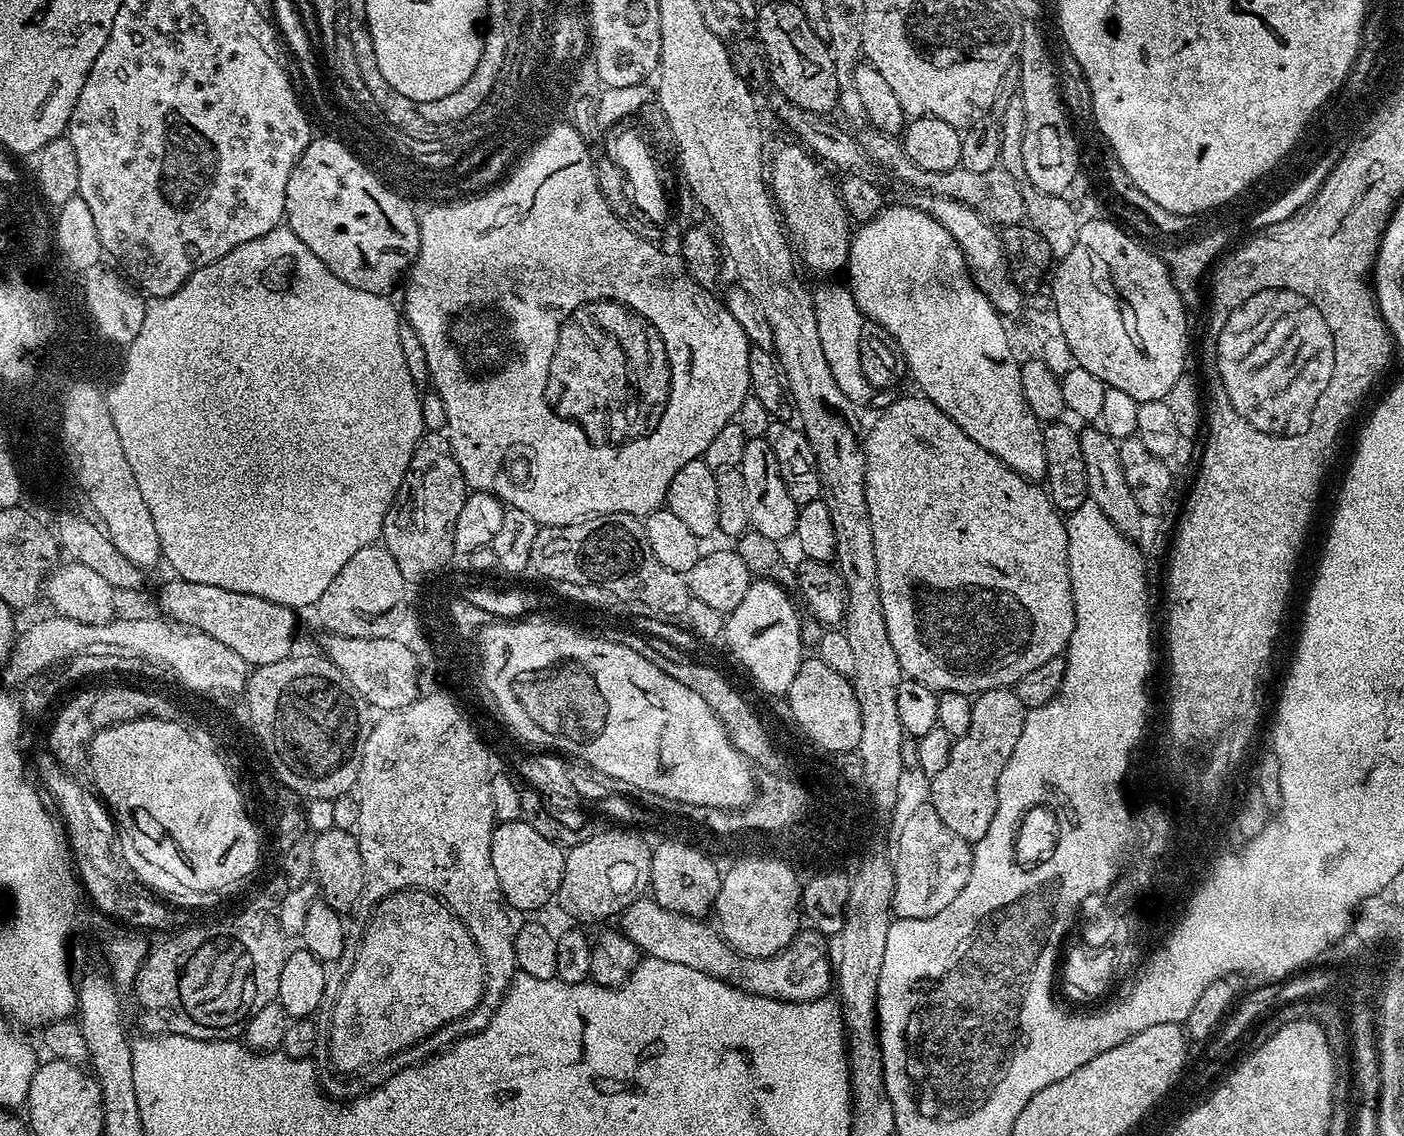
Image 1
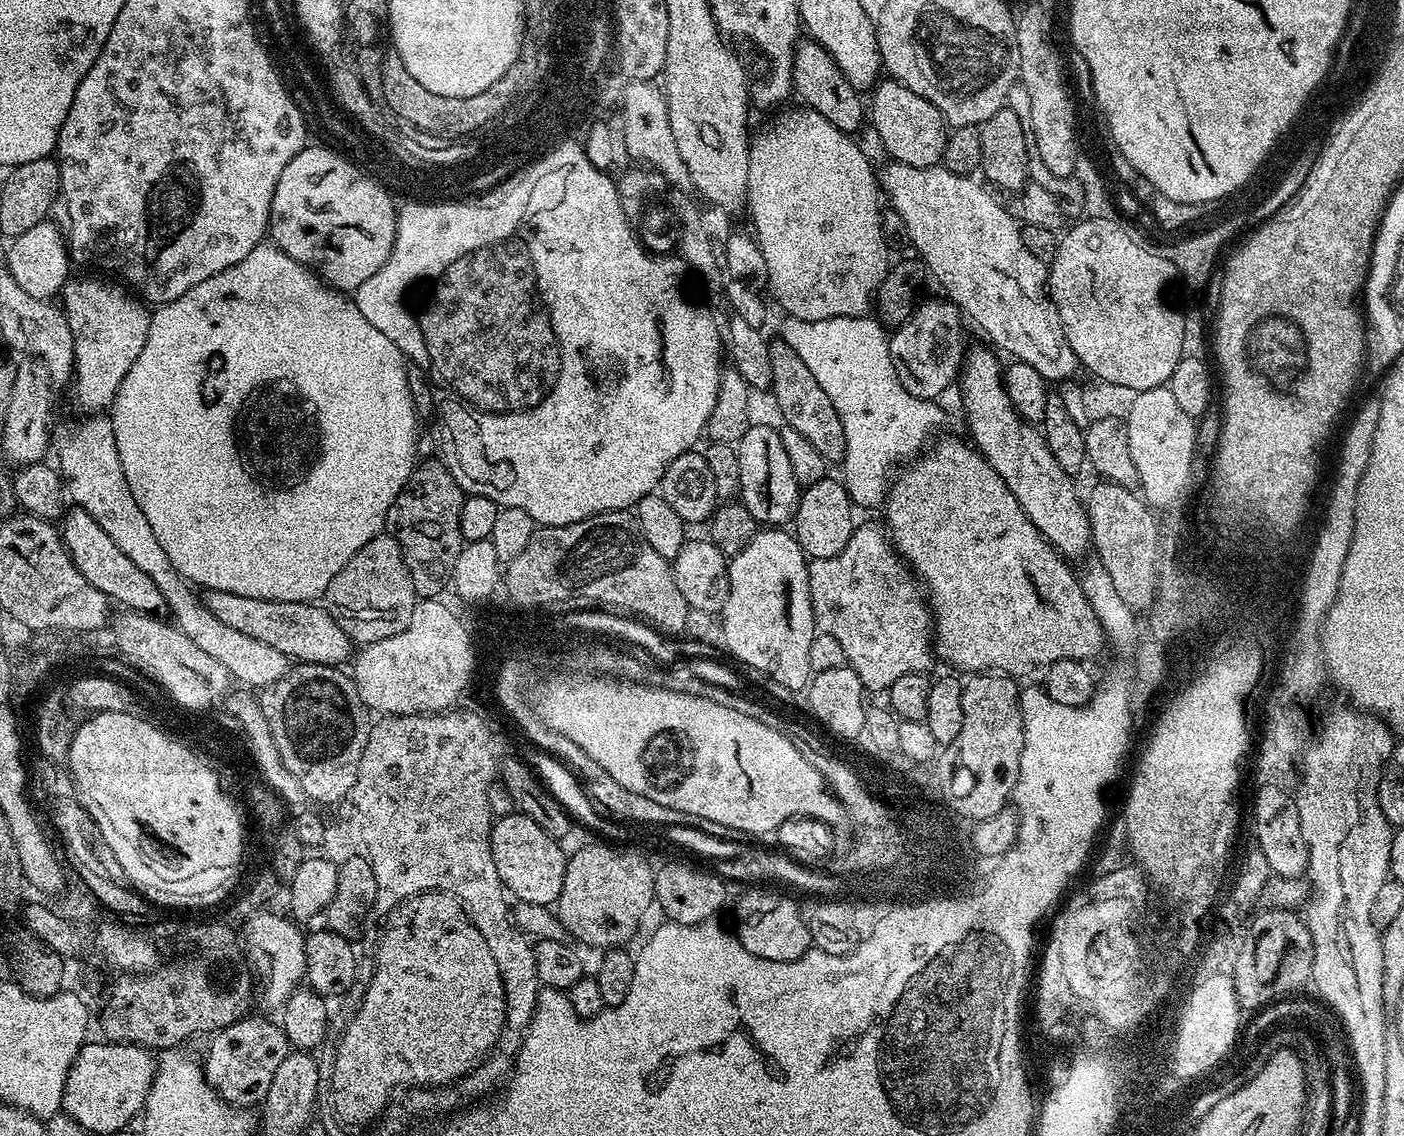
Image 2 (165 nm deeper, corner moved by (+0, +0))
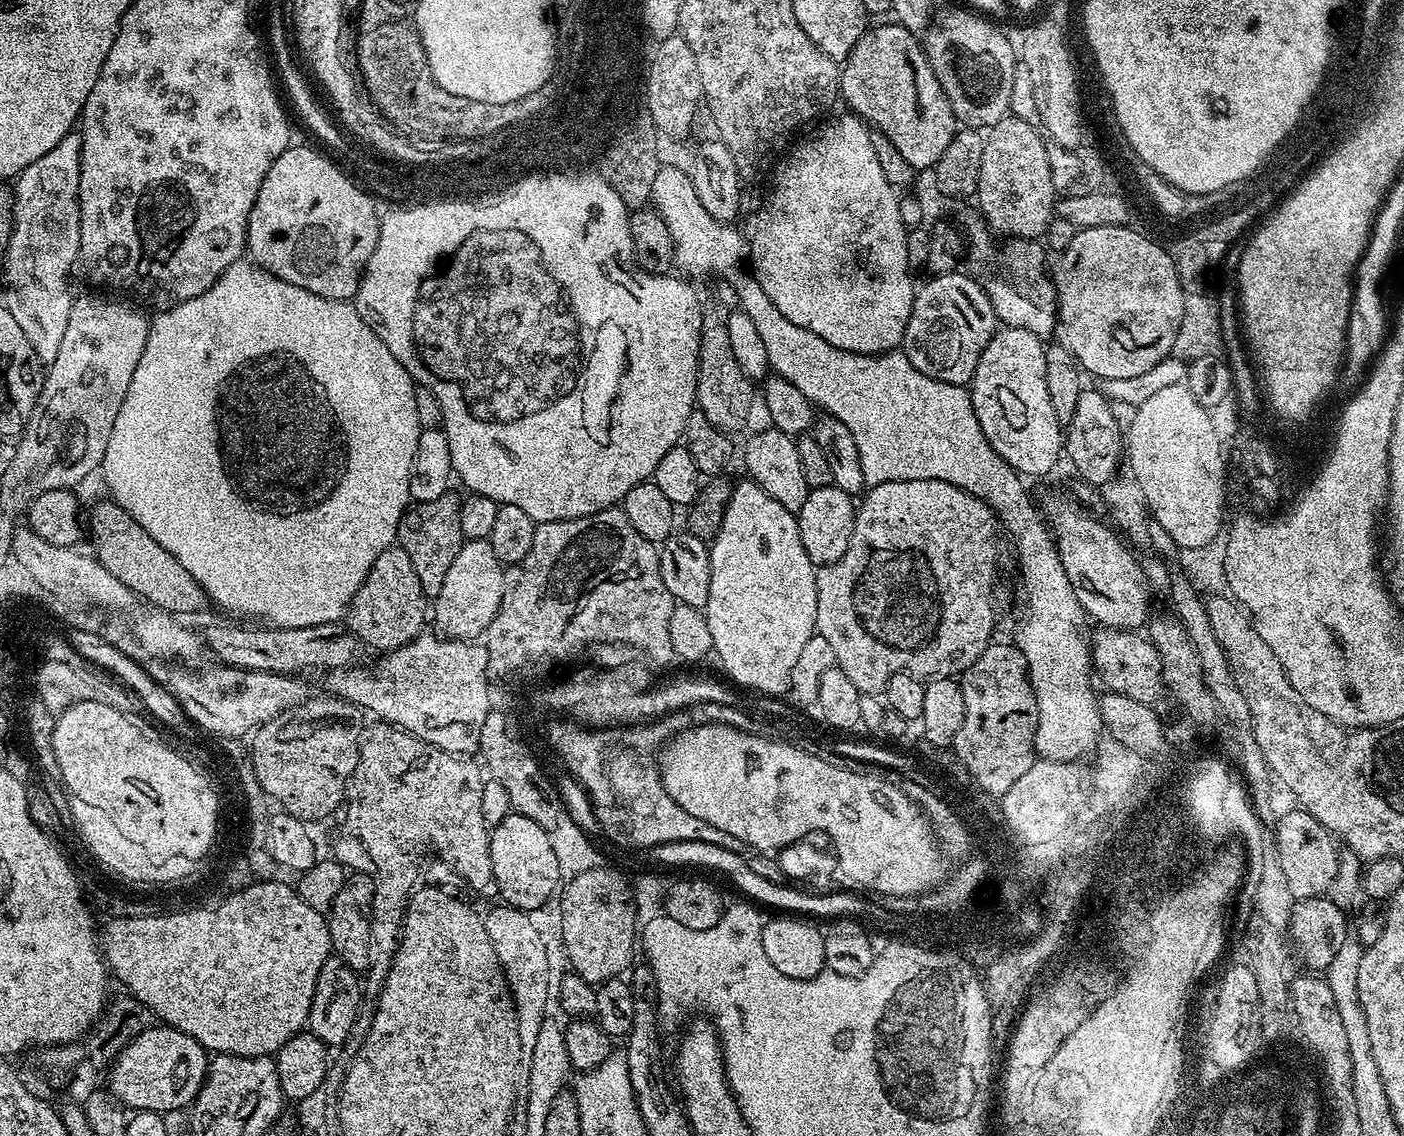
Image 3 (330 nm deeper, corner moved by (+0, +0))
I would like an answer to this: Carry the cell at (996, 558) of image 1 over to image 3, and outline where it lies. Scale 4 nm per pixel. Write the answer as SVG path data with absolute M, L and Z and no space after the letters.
M1101 627L1099 631L1090 640L1092 666L1099 683L1101 680L1107 691L1126 694L1126 698L1134 698L1134 702L1155 705L1164 688L1164 671L1152 641L1136 630Z

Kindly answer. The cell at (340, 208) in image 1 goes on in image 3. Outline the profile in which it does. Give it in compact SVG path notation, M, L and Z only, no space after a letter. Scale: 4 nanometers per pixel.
M289 146L274 162L274 166L270 166L266 178L262 178L262 190L258 190L254 210L250 210L248 242L246 245L247 255L270 274L282 278L282 282L302 286L302 290L310 290L310 294L318 294L322 298L351 301L358 289L360 289L360 277L356 272L360 272L364 260L368 260L368 252L372 252L372 244L376 244L376 216L372 216L372 204L368 204L368 200L364 200L364 196L360 196L360 192L356 192L356 187L349 184L348 180L340 175L340 172L326 170L326 166L323 162L318 162L318 158L312 150L308 154L296 154L292 146Z

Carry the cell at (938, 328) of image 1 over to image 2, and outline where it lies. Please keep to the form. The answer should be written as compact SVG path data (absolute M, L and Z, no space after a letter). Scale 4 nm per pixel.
M991 347L976 348L967 353L964 357L963 369L959 375L958 387L964 395L964 408L968 411L968 428L972 431L970 435L971 443L998 470L1002 482L1010 486L1010 494L1018 498L1018 506L1026 510L1026 518L1034 522L1034 526L1052 543L1052 547L1065 558L1072 556L1089 555L1092 543L1092 527L1088 521L1088 510L1082 496L1076 493L1076 488L1072 485L1073 477L1062 466L1058 466L1058 461L1054 454L1050 454L1050 446L1046 446L1043 431L1039 427L1033 426L1024 417L1018 414L1018 410L1010 402L1008 391L1002 379L1001 357L997 355Z

